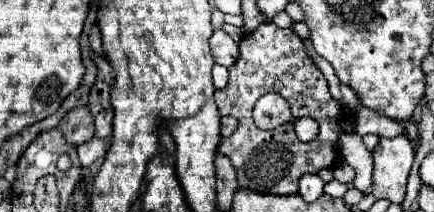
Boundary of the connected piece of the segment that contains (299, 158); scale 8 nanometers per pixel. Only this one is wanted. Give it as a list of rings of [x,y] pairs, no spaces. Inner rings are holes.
[[[263,22],[253,34],[243,36],[239,42],[241,56],[229,68],[229,82],[223,90],[215,92],[215,102],[221,114],[235,116],[239,120],[239,128],[229,138],[223,138],[219,144],[219,152],[231,158],[239,186],[269,192],[269,194],[293,194],[297,192],[297,182],[303,174],[311,172],[317,174],[321,168],[333,166],[335,158],[339,156],[337,136],[341,134],[339,116],[341,106],[337,100],[331,98],[327,80],[305,52],[305,44],[299,36],[291,30],[283,30],[273,22]],[[277,92],[281,94],[289,106],[291,114],[309,116],[319,124],[319,136],[313,142],[303,144],[293,130],[293,122],[287,122],[275,130],[261,130],[251,120],[251,110],[255,102],[267,94]]]

